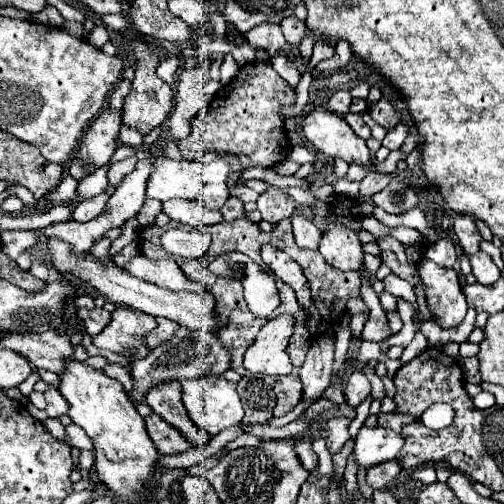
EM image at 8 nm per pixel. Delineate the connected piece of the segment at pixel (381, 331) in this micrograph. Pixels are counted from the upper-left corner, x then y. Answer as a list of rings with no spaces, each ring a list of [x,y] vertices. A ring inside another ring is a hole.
[[[371,289],[363,291],[363,299],[365,303],[369,305],[371,313],[369,313],[369,319],[363,327],[363,333],[361,333],[361,339],[369,339],[369,341],[381,341],[385,337],[389,337],[389,325],[387,325],[387,315],[385,311],[379,307],[379,303],[375,301],[377,295],[371,293]]]

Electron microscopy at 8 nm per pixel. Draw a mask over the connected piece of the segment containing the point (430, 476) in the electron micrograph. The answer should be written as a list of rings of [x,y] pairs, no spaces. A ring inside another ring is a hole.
[[[427,465],[427,467],[419,467],[413,471],[413,479],[421,481],[423,485],[429,485],[429,483],[435,483],[437,481],[437,475],[435,475],[435,467],[433,465]]]

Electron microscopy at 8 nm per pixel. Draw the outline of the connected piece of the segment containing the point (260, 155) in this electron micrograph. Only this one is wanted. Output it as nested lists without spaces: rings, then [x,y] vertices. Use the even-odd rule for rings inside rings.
[[[253,61],[247,63],[239,69],[237,77],[225,85],[215,97],[213,101],[205,107],[205,111],[201,111],[191,125],[191,135],[183,141],[179,141],[179,151],[185,159],[195,159],[199,161],[201,155],[205,151],[229,151],[229,153],[245,153],[251,157],[251,165],[261,165],[261,167],[273,167],[281,161],[287,159],[287,155],[291,153],[291,143],[287,139],[287,131],[283,125],[283,117],[281,117],[281,109],[285,105],[295,105],[295,91],[293,87],[271,67],[271,63],[265,61]]]

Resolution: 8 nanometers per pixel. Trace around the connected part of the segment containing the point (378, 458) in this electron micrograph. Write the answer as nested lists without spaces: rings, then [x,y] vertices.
[[[361,427],[357,439],[355,439],[355,449],[353,457],[359,465],[359,469],[369,469],[377,463],[395,459],[397,453],[401,451],[403,437],[397,435],[395,431],[383,429],[383,427]]]

